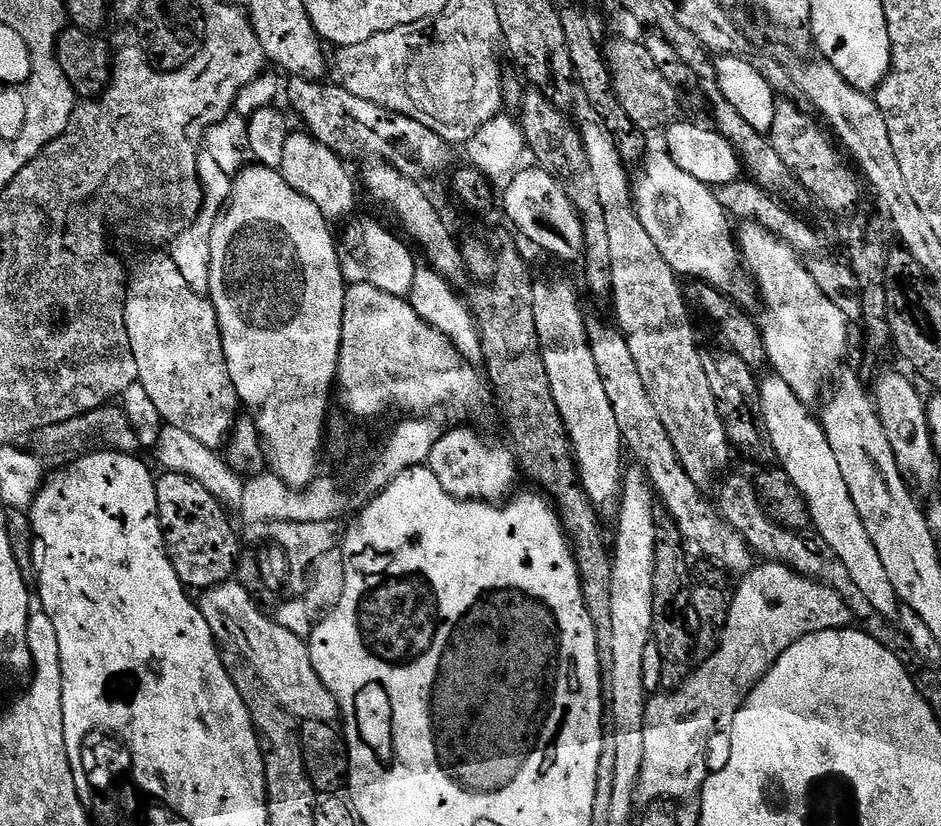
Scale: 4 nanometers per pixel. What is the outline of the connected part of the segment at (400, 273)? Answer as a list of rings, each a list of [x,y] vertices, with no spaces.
[[[372,218],[364,219],[360,226],[354,227],[346,236],[348,248],[341,249],[340,262],[345,281],[351,284],[366,283],[380,290],[407,297],[414,278],[416,258],[382,225]]]

